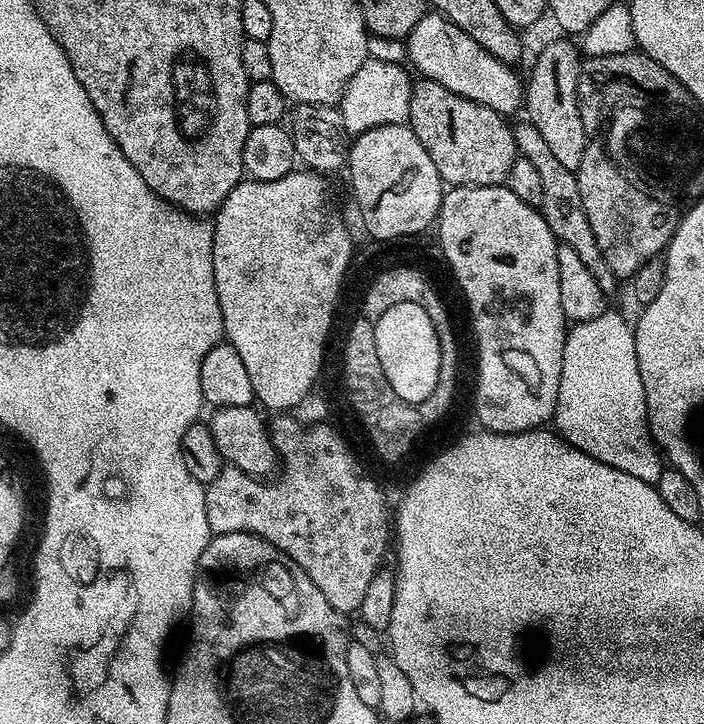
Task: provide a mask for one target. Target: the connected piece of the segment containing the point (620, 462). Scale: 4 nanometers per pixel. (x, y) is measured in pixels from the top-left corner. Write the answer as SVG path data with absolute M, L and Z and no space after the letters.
M606 310L590 322L569 327L562 354L562 378L558 386L554 428L578 450L590 454L606 466L614 466L614 470L626 470L626 474L634 474L634 478L642 478L642 482L655 484L664 473L666 464L648 423L646 390L638 370L636 334L633 325L627 324L618 313Z

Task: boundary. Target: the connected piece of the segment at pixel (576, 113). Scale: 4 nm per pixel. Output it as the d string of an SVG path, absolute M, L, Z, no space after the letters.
M552 40L536 56L532 64L532 77L526 80L527 119L550 145L554 158L562 166L576 169L582 162L584 148L590 143L580 117L580 73L582 56L568 40Z

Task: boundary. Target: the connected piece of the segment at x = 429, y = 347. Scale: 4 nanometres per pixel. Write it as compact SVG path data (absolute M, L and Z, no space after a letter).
M412 302L399 303L391 306L380 318L374 322L373 330L375 345L378 350L379 361L382 370L386 370L386 378L394 390L394 394L405 404L415 406L430 398L434 391L434 386L438 386L440 348L439 338L436 333L436 325L432 322L430 315L421 306L414 305Z

